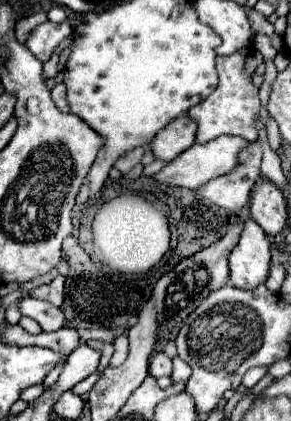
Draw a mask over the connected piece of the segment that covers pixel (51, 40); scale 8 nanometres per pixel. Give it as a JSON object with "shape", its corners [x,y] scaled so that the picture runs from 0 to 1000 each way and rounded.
{"shape":[[[165,48],[137,57],[124,71],[110,71],[110,81],[89,95],[89,114],[151,152],[175,135],[186,114],[241,81],[247,67],[234,48],[213,57],[186,57]]]}

